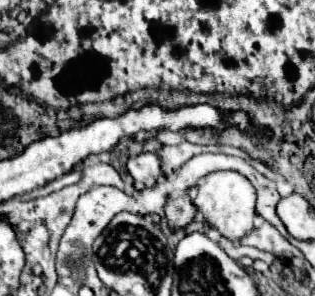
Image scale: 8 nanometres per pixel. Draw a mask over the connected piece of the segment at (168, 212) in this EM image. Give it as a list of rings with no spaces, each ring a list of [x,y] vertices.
[[[187,194],[179,196],[179,198],[173,198],[173,200],[167,200],[165,204],[165,220],[167,220],[167,226],[171,232],[177,232],[181,228],[185,228],[193,216],[195,216],[195,206],[191,202],[191,198]]]

